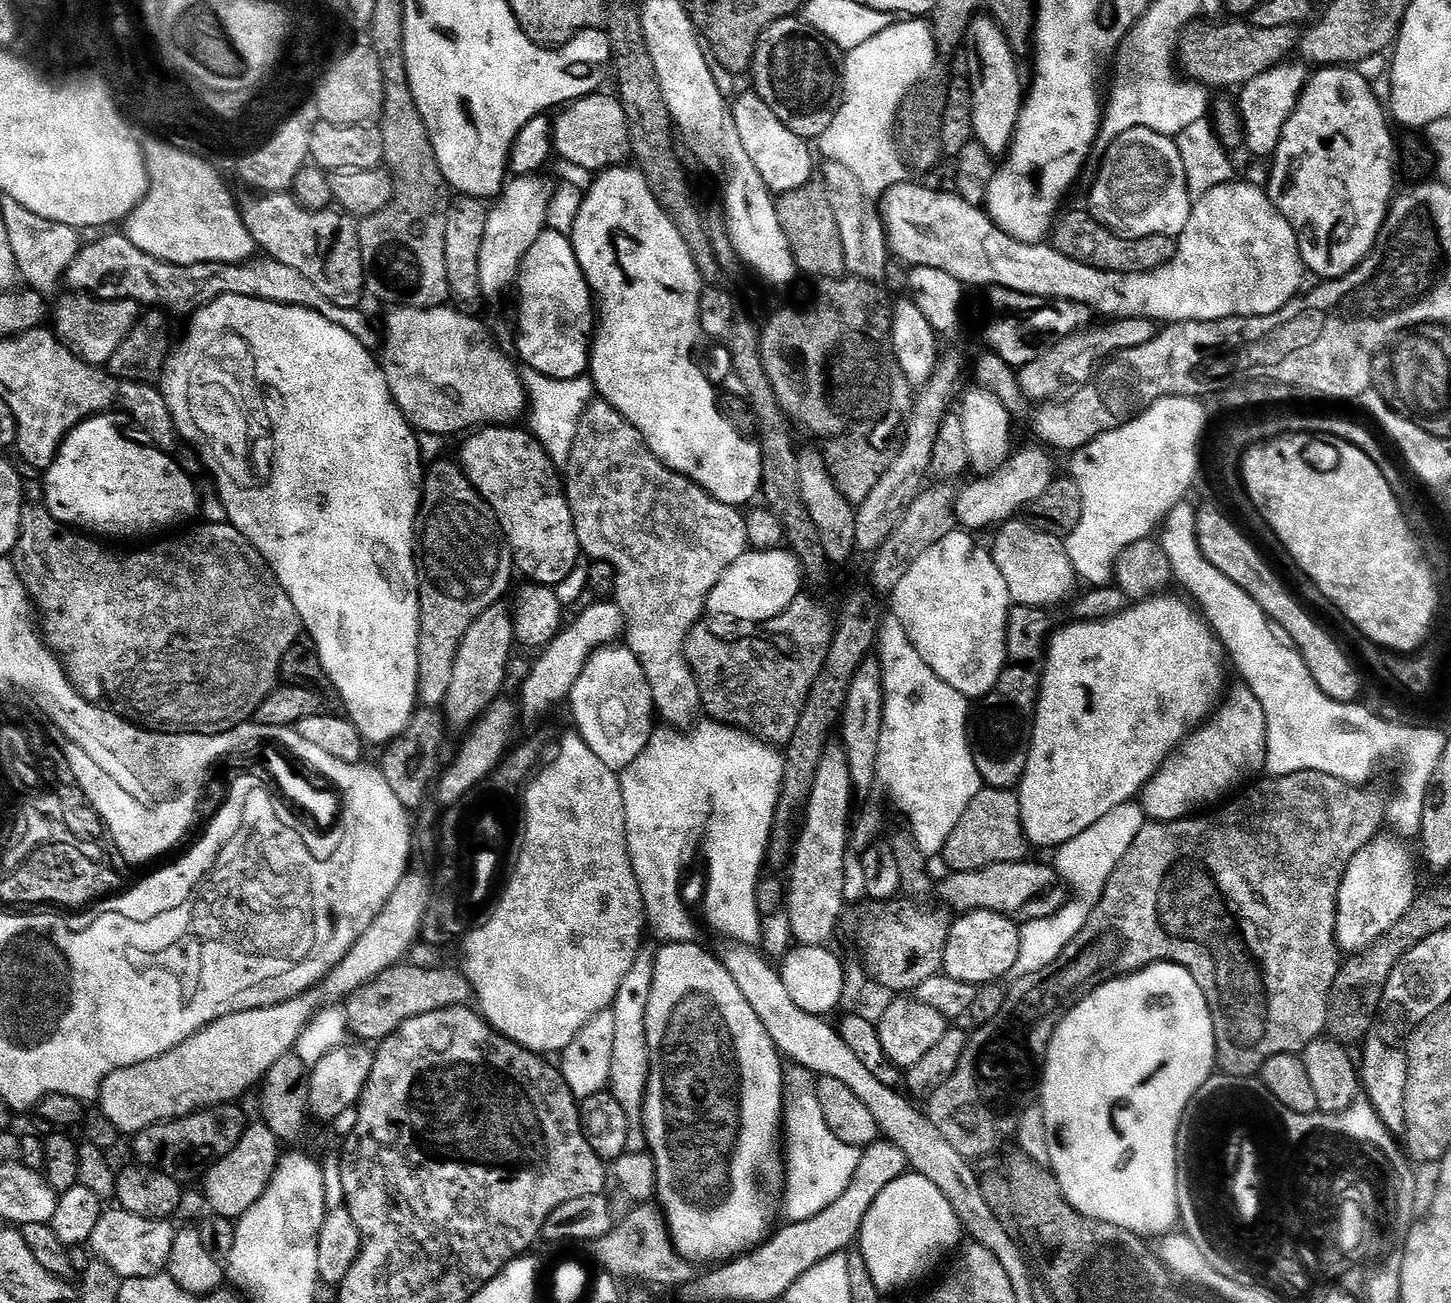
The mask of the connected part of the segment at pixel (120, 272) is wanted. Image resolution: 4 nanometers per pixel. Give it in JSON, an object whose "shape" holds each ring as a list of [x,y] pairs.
{"shape":[[[120,234],[120,236],[104,236],[101,240],[94,241],[93,244],[85,243],[80,253],[70,262],[66,271],[66,281],[68,280],[69,286],[73,288],[69,289],[76,294],[87,294],[97,300],[134,300],[141,306],[159,306],[169,313],[177,312],[178,315],[184,316],[183,318],[191,317],[192,313],[202,306],[223,296],[245,296],[266,302],[289,304],[306,310],[314,310],[322,314],[324,318],[329,318],[330,322],[354,334],[363,349],[372,350],[375,347],[377,349],[381,345],[381,327],[379,329],[369,316],[363,313],[363,309],[337,306],[326,294],[322,293],[322,290],[318,289],[318,286],[314,286],[314,282],[310,282],[310,278],[306,278],[306,274],[294,270],[294,266],[286,266],[271,258],[263,259],[253,258],[243,264],[223,264],[222,262],[171,264],[138,250],[138,246],[134,246],[134,242],[130,242],[127,235]]]}

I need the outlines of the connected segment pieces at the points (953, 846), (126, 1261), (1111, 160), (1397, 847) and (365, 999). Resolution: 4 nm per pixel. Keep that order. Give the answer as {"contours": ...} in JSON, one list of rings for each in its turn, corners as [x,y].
{"contours":[[[[984,786],[974,802],[970,802],[966,814],[962,814],[958,826],[954,826],[954,834],[950,834],[946,842],[942,860],[948,863],[949,873],[963,874],[995,864],[1019,864],[1029,859],[1028,850],[1030,843],[1024,836],[1019,795],[1004,786]]],[[[113,1207],[113,1212],[105,1211],[90,1241],[90,1252],[99,1263],[114,1269],[124,1280],[159,1276],[167,1269],[170,1246],[176,1237],[176,1228],[171,1219],[151,1220],[138,1218],[123,1208]]],[[[1126,130],[1103,153],[1100,173],[1092,188],[1091,215],[1113,230],[1136,229],[1141,236],[1159,236],[1162,230],[1179,230],[1190,221],[1194,203],[1187,184],[1177,141],[1154,130]]],[[[1381,834],[1358,852],[1340,883],[1336,899],[1336,943],[1348,954],[1367,951],[1384,939],[1414,906],[1416,872],[1408,852],[1392,834]]],[[[401,962],[378,974],[378,978],[362,986],[346,1001],[349,1033],[353,1037],[356,1035],[360,1042],[379,1042],[410,1022],[410,1018],[418,1018],[434,1010],[465,1007],[469,1003],[468,999],[472,1000],[474,996],[471,982],[463,971],[456,969],[455,972],[452,968],[444,967],[423,968],[410,962]]]]}

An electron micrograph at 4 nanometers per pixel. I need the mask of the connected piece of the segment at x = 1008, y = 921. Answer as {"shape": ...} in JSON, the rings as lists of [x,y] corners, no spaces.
{"shape":[[[981,908],[957,917],[948,929],[943,975],[977,986],[1003,981],[1014,962],[1018,962],[1020,928],[1015,924],[1017,921],[1011,916],[1002,915],[1001,912]]]}

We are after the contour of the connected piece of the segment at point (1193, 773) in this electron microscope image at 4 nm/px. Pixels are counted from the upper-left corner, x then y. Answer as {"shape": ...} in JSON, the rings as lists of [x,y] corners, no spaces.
{"shape":[[[1248,687],[1240,688],[1237,700],[1229,706],[1223,705],[1212,721],[1192,733],[1170,763],[1144,787],[1142,800],[1153,821],[1183,820],[1197,815],[1207,809],[1204,807],[1216,803],[1265,771],[1268,757],[1265,711]]]}

